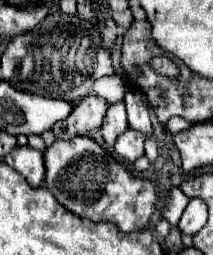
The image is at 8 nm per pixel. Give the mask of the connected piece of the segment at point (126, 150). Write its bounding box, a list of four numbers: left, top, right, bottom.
[113,128,147,162]

